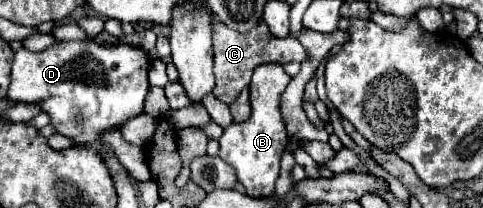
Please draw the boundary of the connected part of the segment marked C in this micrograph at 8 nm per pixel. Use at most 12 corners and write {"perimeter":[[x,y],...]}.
{"perimeter":[[260,22],[250,32],[214,26],[212,94],[232,104],[252,70],[302,62],[292,36],[274,38]]}

